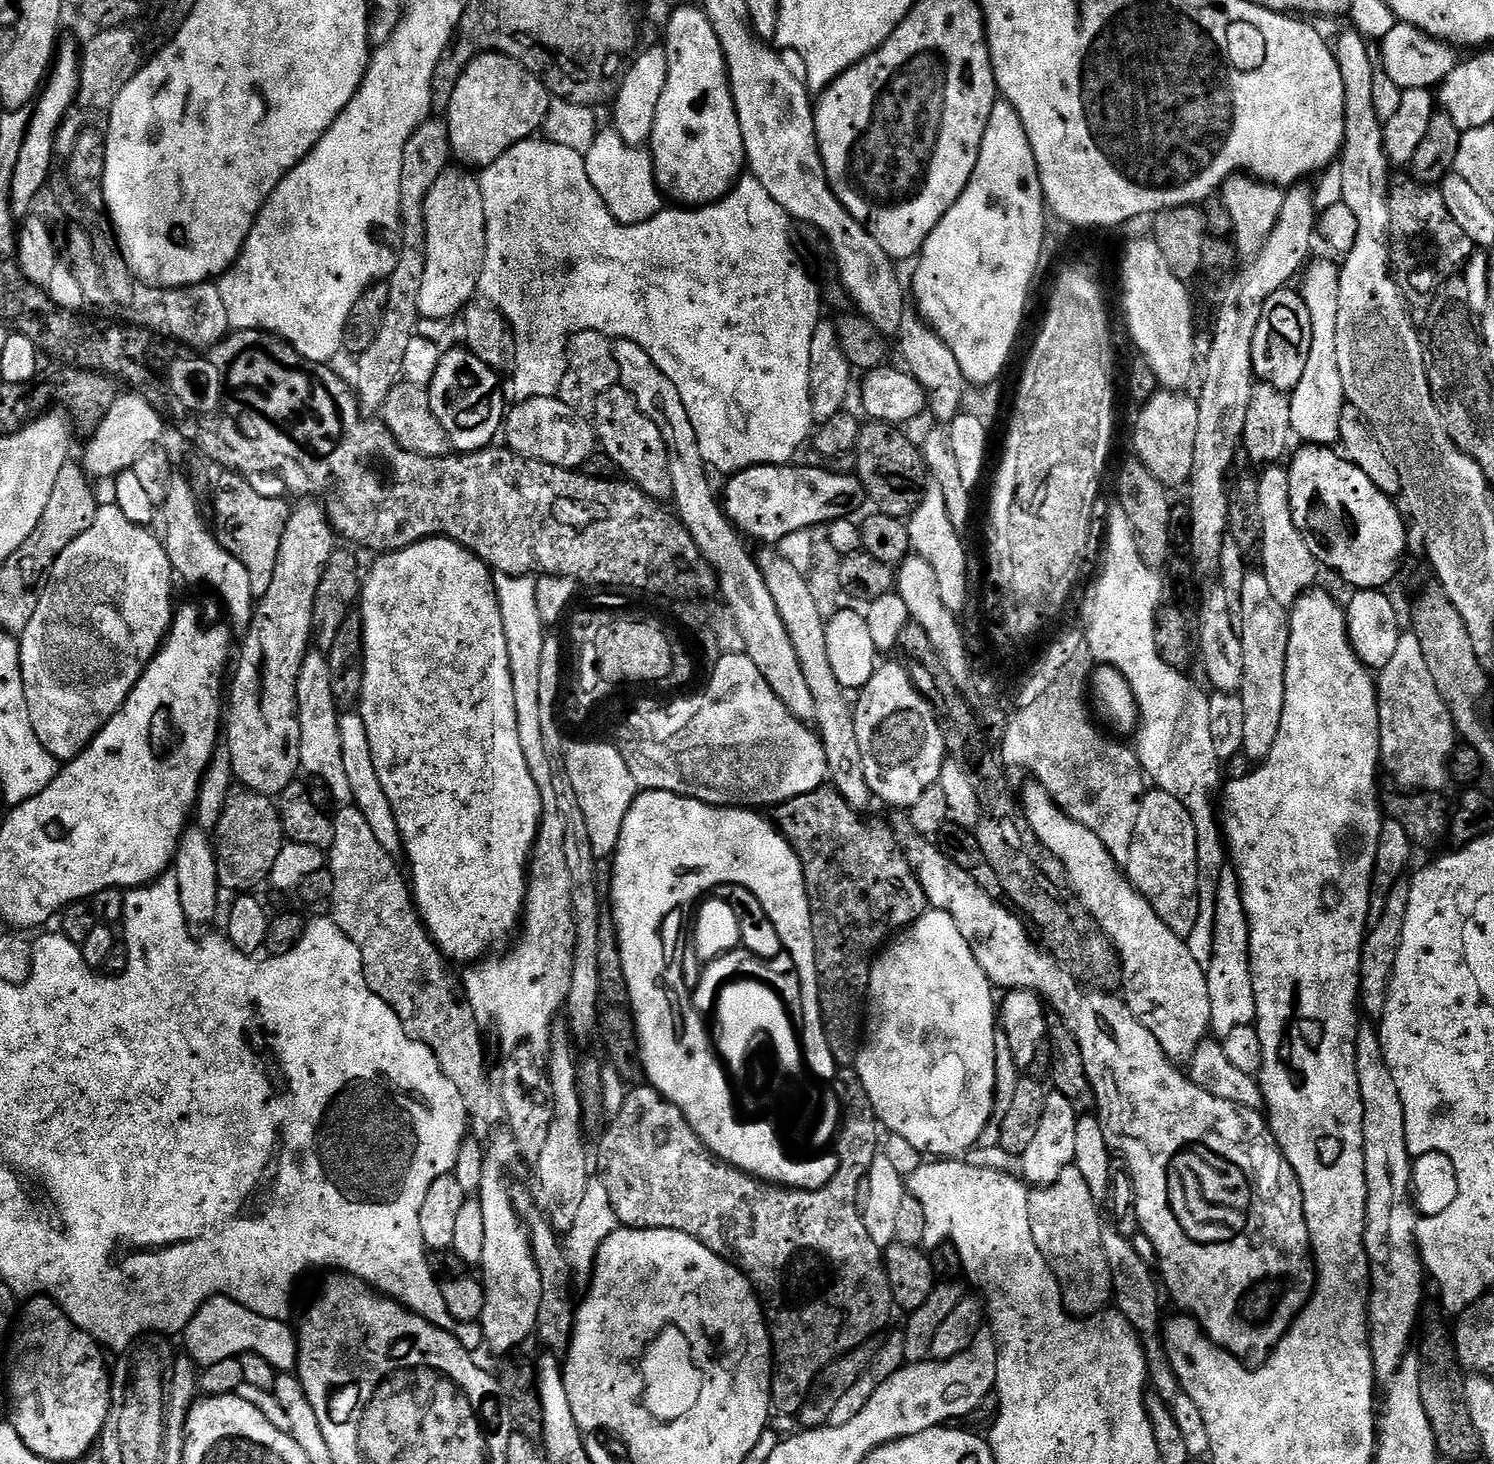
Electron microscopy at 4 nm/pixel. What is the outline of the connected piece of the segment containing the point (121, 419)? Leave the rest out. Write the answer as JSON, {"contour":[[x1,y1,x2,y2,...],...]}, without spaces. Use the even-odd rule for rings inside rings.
{"contour":[[117,395,115,402,110,406,106,418,102,418,100,425,96,427,95,432,91,433,88,449,84,452,82,467,89,477,104,480,115,478,122,472,132,469,134,462,138,462,146,449,159,445,160,435,164,432,165,421,161,413,157,411,143,395,124,396],[160,416,161,420,160,421],[164,423,164,424,163,424]]}

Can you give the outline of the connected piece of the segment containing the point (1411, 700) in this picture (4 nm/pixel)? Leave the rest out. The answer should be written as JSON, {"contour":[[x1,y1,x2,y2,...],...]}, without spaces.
{"contour":[[1410,630,1401,631,1398,646,1394,649,1390,662,1379,669,1376,701,1380,719,1380,763,1383,771,1388,771,1404,787,1401,789,1411,790,1416,794,1443,793,1443,788,1450,784,1452,751,1458,747,1456,727,1446,702,1442,702,1442,694,1438,694,1438,686,1434,686,1434,677,1430,674,1430,666,1426,666,1422,646,1418,646,1418,638]]}

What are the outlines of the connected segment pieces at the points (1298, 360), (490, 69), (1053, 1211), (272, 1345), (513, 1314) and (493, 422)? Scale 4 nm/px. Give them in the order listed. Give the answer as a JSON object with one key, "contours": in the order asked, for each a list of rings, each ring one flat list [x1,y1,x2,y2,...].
{"contours":[[[1281,290,1266,298,1266,306,1262,306,1262,318,1258,318,1258,330,1254,330,1252,343,1252,371,1257,381,1274,386,1280,392,1291,393,1293,388,1302,382,1302,373,1306,370,1306,358,1310,358,1312,331,1310,330,1310,310,1306,310,1306,302,1299,291]],[[500,52,473,55,472,59,463,65,458,82,454,86,454,98,450,98,446,113,455,163,468,170,489,168,513,146,521,144,523,140,533,139,543,129,552,100,544,81,539,80,532,72,527,72,521,61,511,60]],[[1075,1167,1062,1170,1052,1184,1037,1187,1028,1193,1028,1209,1030,1210,1030,1234,1034,1234,1034,1242,1038,1250,1042,1250,1042,1258,1050,1266,1054,1278,1060,1287,1060,1297,1064,1300,1064,1309,1073,1318,1098,1316,1113,1303,1110,1265,1103,1250,1102,1232,1105,1225,1100,1222,1101,1207,1090,1192,1082,1173]],[[216,1296,208,1300,198,1310,198,1314,191,1319,182,1333,182,1339,186,1346,187,1357,199,1367,205,1368,212,1366,222,1360,239,1358,246,1353,258,1354,260,1358,270,1363,278,1374,291,1373,296,1366,296,1360,299,1356,299,1339,295,1331,287,1325,288,1322,278,1319,270,1319,254,1314,252,1310,247,1310,240,1303,234,1302,225,1296]],[[497,1135,491,1141,492,1146,487,1147,484,1177,478,1193,486,1229,486,1243,482,1246,482,1262,479,1265,484,1271,484,1309,478,1323,487,1351,508,1354,511,1348,518,1347,536,1331,538,1306,542,1302,542,1278,532,1253,528,1229,512,1205,513,1189,508,1188,508,1167,518,1160,516,1143,511,1135,503,1135]],[[459,346,453,352,445,351,438,362,437,373,434,374,432,383,428,385,428,401,434,418,442,426,442,430,448,436,449,445,457,453,467,454,481,452,489,447,496,435,501,435,502,425,506,420,506,407,504,408,504,396,499,392,501,377,486,362,478,359,467,347]]]}

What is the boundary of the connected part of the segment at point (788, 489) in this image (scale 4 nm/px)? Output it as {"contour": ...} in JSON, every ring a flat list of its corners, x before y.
{"contour":[[795,463,787,464,759,464,753,468,746,468,743,472,735,473,732,480,722,488,722,507,728,515,736,531,743,534,749,541,757,540,760,546,779,545,786,534,795,532,806,532,815,529,815,524,829,526,836,520,843,520,851,517,851,512,859,510,866,504,864,487,859,476,835,476,824,468,795,468]]}

